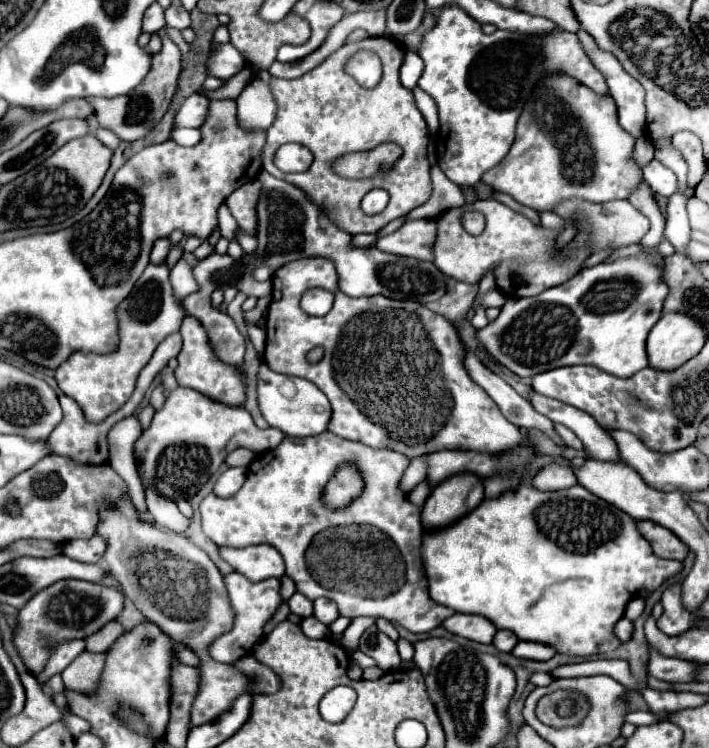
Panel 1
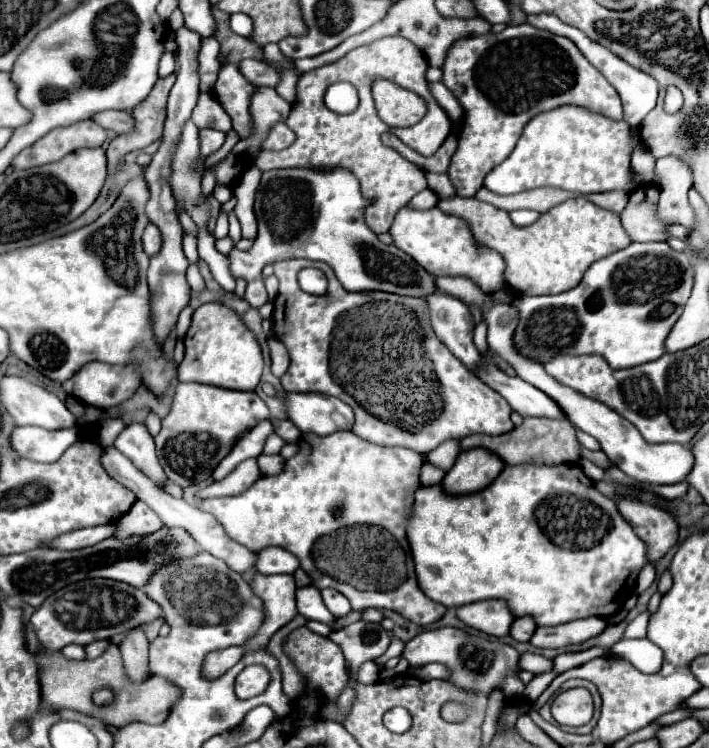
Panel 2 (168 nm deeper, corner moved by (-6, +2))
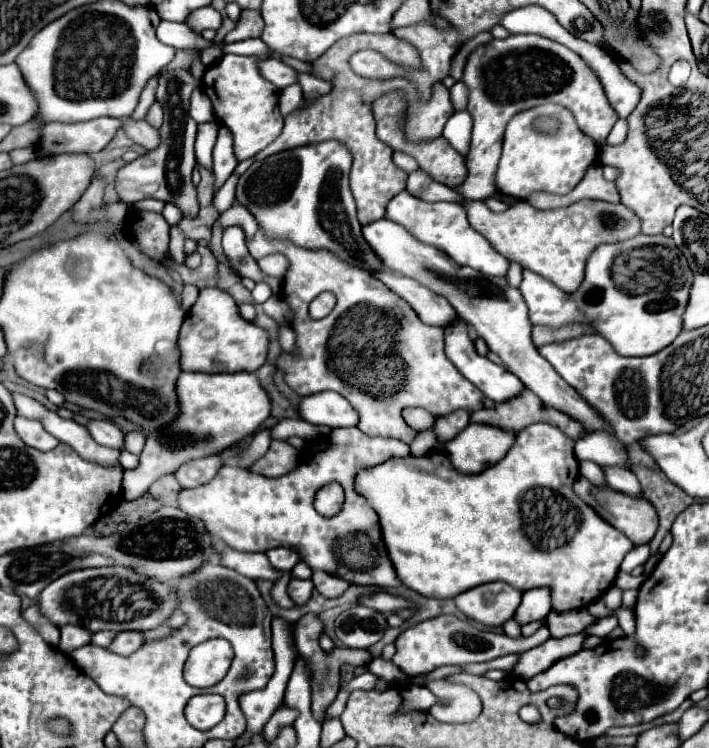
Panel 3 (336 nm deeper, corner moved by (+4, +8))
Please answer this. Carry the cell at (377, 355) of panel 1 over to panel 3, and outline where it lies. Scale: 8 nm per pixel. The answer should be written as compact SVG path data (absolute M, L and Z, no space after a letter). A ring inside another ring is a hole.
M261 229L253 235L251 241L247 241L247 247L255 259L261 259L269 253L283 253L291 263L281 297L295 311L293 331L297 333L297 351L283 353L279 357L279 369L287 371L285 381L299 395L307 397L321 391L337 391L357 409L357 427L365 435L393 437L405 443L411 443L417 433L411 431L403 421L403 407L423 407L431 411L435 417L443 417L457 409L467 409L473 413L483 407L483 393L471 381L467 381L457 371L457 367L445 357L443 329L425 325L417 317L417 313L405 301L401 301L401 297L389 293L389 289L385 289L385 285L381 285L381 281L377 281L371 273L339 259L335 253L327 249L303 249L293 245L291 241L265 239L265 233ZM323 291L331 291L337 297L337 303L325 319L315 321L309 317L309 303Z

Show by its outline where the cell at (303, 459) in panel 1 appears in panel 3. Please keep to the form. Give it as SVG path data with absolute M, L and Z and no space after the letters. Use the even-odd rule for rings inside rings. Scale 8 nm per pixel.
M357 427L333 429L329 435L329 441L333 445L331 449L309 455L307 459L301 461L301 465L293 473L287 473L285 477L279 477L279 479L257 477L257 475L249 473L247 469L235 467L235 465L223 465L219 469L219 473L209 483L199 485L195 489L181 489L177 493L179 509L185 509L185 513L193 513L195 517L201 517L205 521L205 527L209 529L209 533L217 533L217 537L221 537L231 549L247 551L247 553L251 553L251 551L265 553L265 551L275 549L275 547L289 547L289 549L297 549L301 559L305 563L309 563L313 571L321 569L321 571L335 575L339 569L339 575L355 585L375 585L381 589L399 587L401 583L397 581L397 575L389 565L389 559L377 557L381 551L385 551L383 541L381 541L381 529L379 529L377 515L371 509L371 505L361 495L357 495L353 483L355 483L355 475L359 469L373 467L373 465L383 463L391 457L409 455L409 445L399 441L399 439L369 437L363 431L359 431ZM331 481L341 483L341 487L345 491L345 503L337 515L325 517L325 515L319 515L315 511L313 499L315 499L315 493Z

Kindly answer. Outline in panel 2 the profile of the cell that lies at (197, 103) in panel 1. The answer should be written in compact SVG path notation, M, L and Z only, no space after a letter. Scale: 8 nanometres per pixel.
M199 93L197 105L191 113L191 121L203 129L219 129L223 133L227 133L231 129L231 117L227 115L225 109L221 109L221 103L217 101L215 93Z

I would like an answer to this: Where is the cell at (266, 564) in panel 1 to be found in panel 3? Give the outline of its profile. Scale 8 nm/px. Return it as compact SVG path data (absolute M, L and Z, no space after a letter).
M283 547L281 549L269 549L267 557L269 557L271 565L275 569L279 569L279 571L289 571L289 569L293 569L301 561L301 557L299 557L297 551L283 549Z

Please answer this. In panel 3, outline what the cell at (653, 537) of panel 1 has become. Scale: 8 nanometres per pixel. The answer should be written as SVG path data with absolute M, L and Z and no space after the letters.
M579 477L575 483L573 483L573 491L591 507L595 509L595 513L605 519L609 525L613 525L615 529L623 531L635 545L641 545L641 543L649 543L657 531L657 511L655 507L645 499L645 501L633 501L633 497L625 497L617 491L611 491L609 493L597 493L597 489L593 489L593 485L589 485L583 477Z

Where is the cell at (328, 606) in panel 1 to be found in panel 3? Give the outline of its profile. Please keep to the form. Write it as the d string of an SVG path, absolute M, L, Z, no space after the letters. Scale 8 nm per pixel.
M313 571L313 577L311 577L315 589L327 597L327 599L333 599L337 595L341 595L349 583L345 579L341 579L339 575L331 575L331 573L325 573L325 571Z

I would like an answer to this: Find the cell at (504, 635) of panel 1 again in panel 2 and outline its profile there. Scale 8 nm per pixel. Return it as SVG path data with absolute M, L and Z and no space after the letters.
M521 617L521 619L515 619L515 621L513 621L513 625L511 625L511 629L509 629L509 635L511 635L515 641L519 641L519 643L527 643L527 641L531 639L531 635L533 635L535 629L537 629L537 627L535 627L535 623L533 623L531 617Z

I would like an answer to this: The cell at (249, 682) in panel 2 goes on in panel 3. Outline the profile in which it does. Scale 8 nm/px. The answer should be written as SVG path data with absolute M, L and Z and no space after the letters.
M195 695L185 707L187 721L201 731L215 727L225 715L225 699L221 695Z

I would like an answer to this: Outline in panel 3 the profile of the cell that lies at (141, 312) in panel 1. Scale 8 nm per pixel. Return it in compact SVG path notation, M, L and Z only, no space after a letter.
M141 211L141 229L137 235L139 249L153 261L161 261L161 253L169 247L169 223L161 213Z

